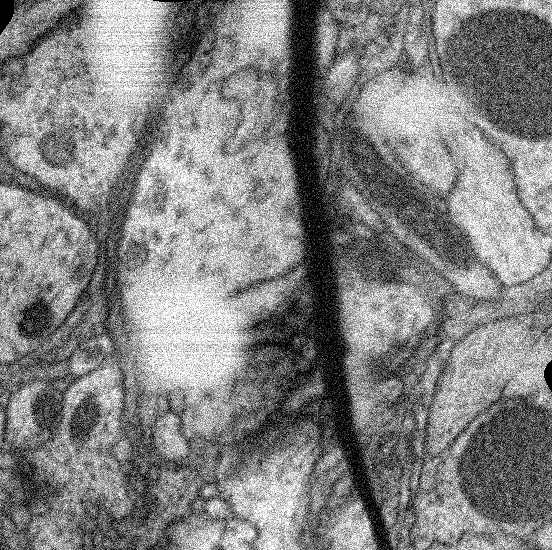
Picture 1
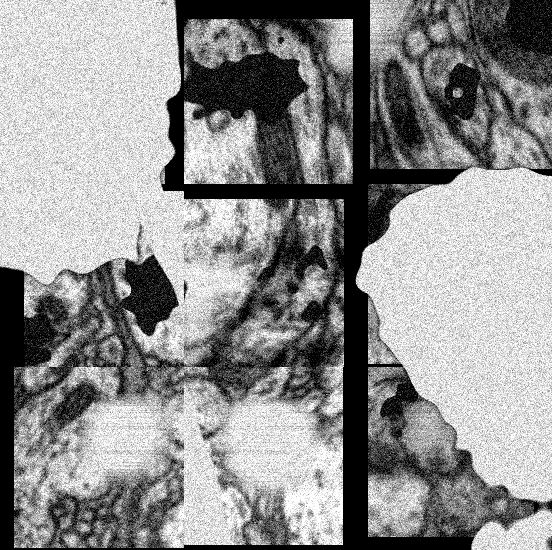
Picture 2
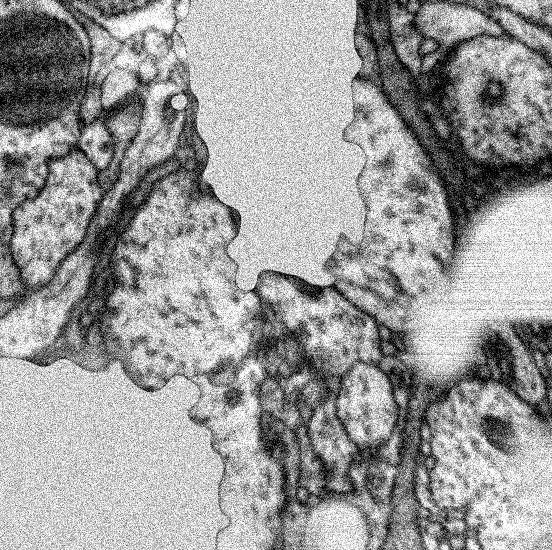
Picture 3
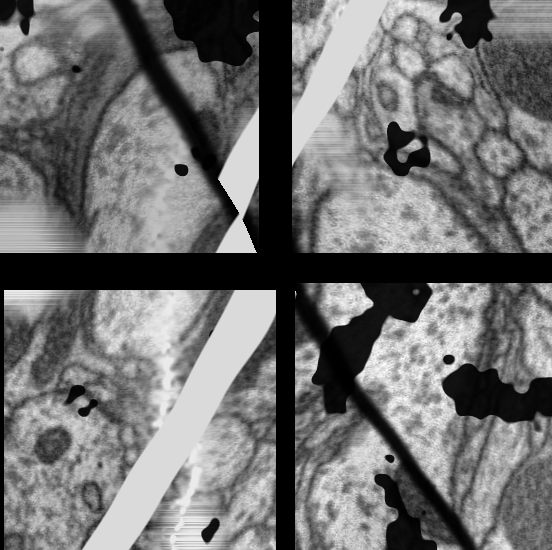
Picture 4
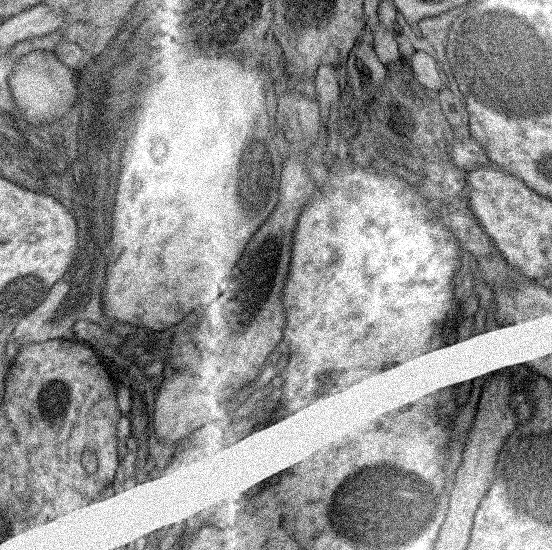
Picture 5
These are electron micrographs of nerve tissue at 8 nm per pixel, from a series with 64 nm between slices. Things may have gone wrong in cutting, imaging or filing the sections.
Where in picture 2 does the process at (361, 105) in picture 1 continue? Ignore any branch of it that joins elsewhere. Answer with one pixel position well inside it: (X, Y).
(416, 43)

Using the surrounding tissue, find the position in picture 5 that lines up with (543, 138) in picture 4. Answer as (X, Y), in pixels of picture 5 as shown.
(504, 135)

